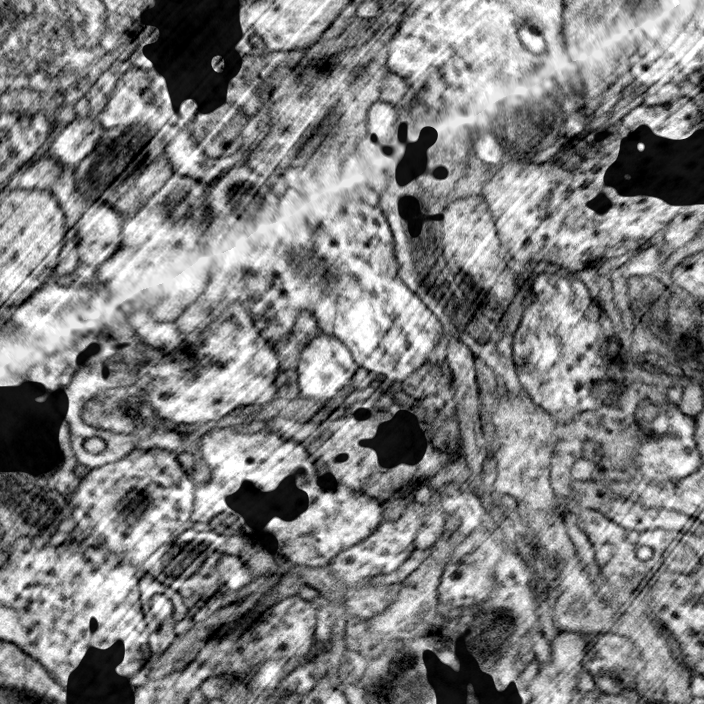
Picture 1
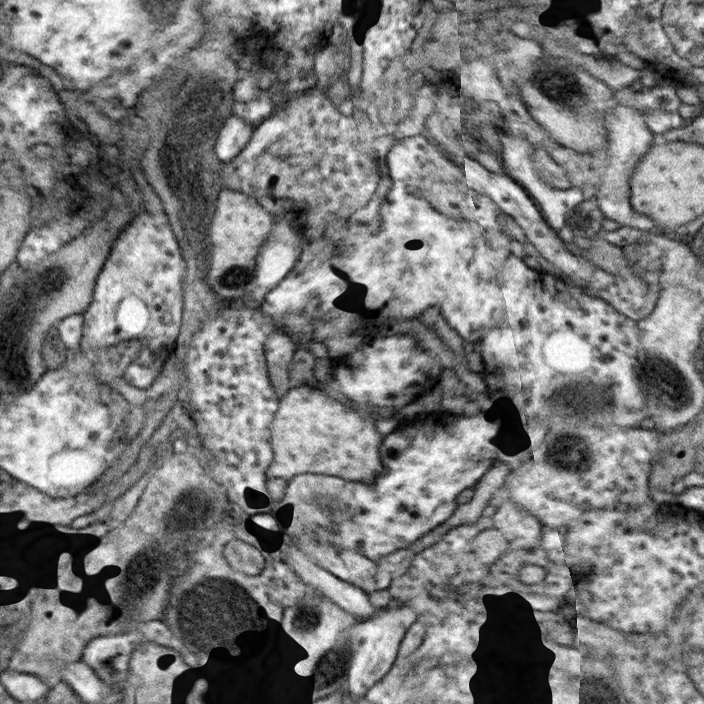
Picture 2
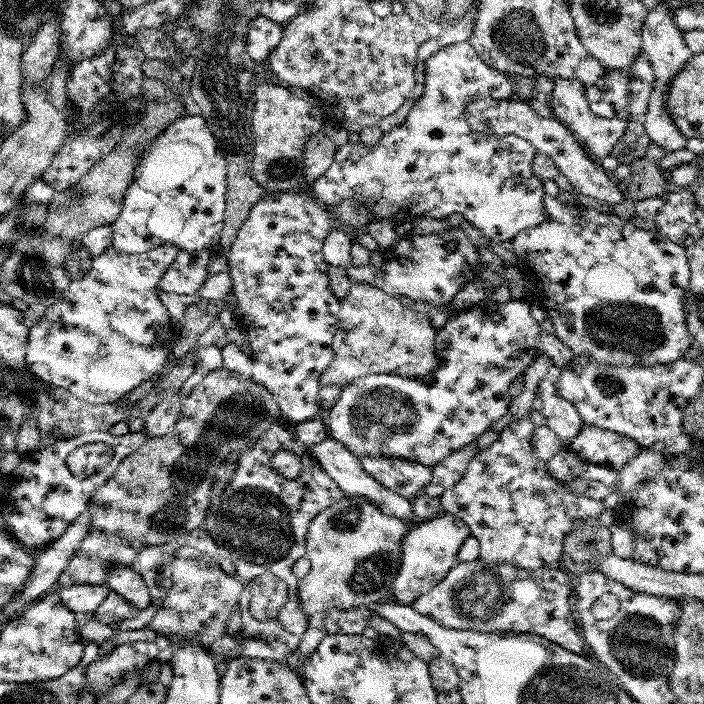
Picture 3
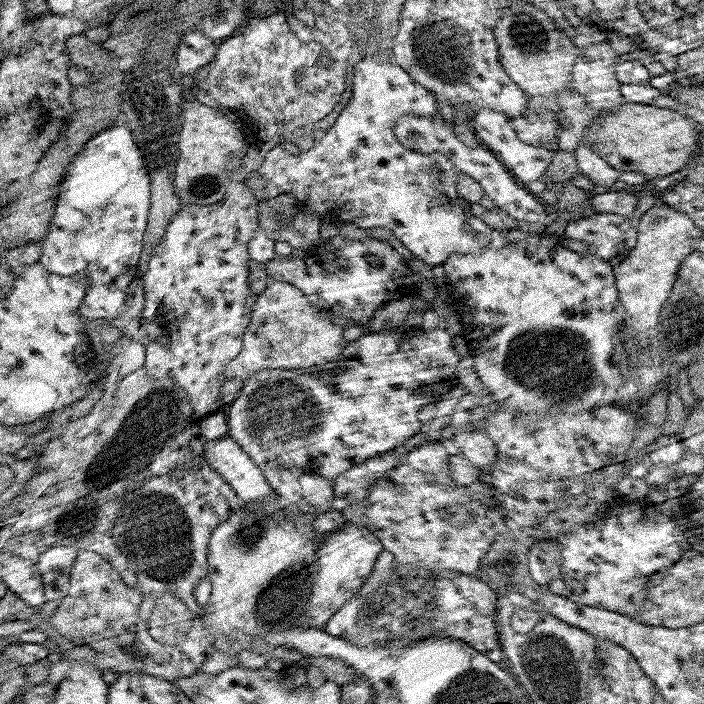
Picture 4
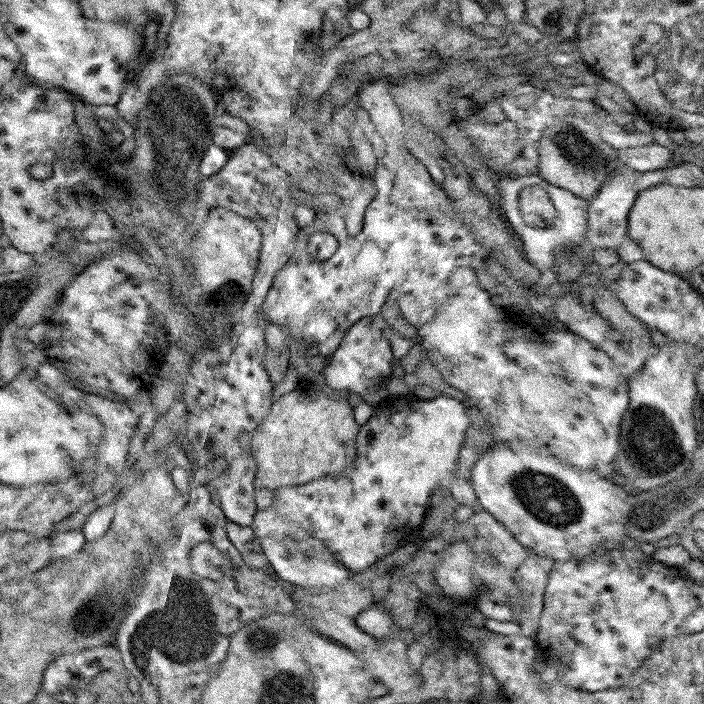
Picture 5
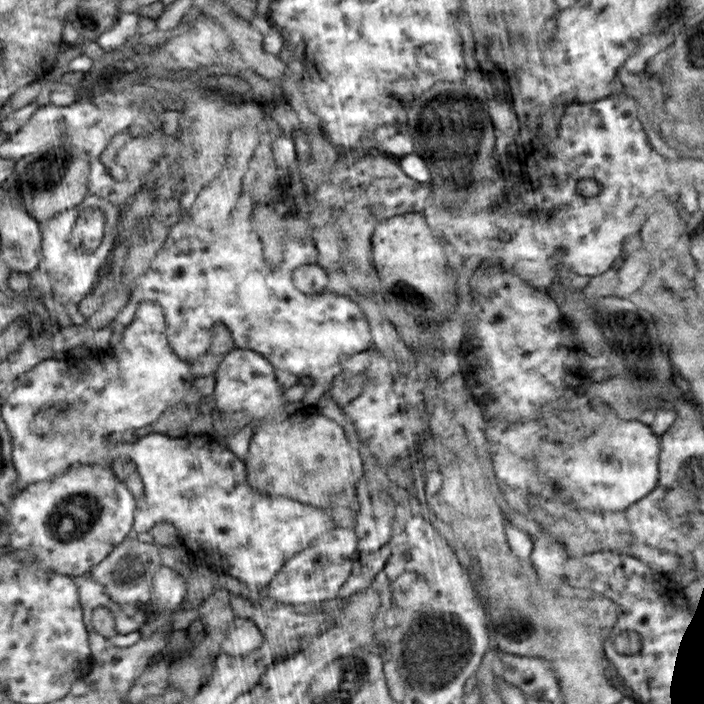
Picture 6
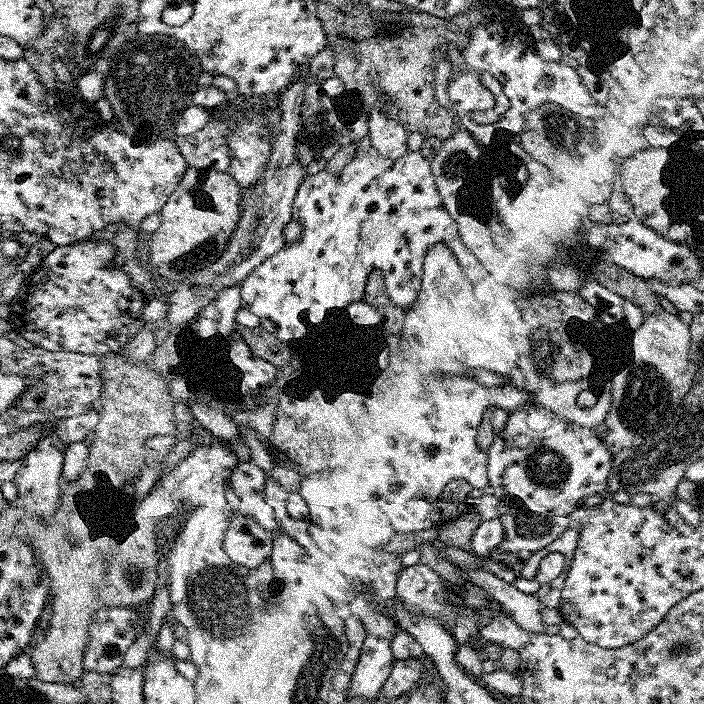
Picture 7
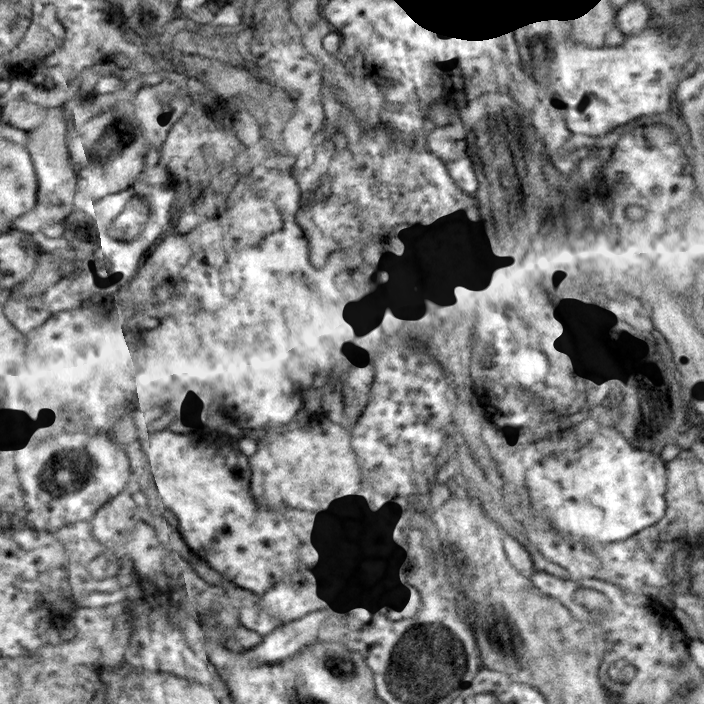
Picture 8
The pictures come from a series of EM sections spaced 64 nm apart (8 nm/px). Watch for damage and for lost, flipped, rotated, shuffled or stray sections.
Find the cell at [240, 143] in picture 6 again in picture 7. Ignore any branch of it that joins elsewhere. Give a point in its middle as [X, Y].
[391, 140]

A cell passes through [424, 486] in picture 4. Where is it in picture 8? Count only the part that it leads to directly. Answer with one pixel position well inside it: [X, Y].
[164, 599]

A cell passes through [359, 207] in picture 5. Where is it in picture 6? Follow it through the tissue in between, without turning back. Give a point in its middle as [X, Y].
[270, 228]

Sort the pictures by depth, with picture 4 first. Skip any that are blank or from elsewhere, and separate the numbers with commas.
4, 3, 2, 8, 5, 6, 7, 1

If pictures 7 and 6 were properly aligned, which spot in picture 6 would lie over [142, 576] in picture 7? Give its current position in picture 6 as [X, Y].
[509, 630]

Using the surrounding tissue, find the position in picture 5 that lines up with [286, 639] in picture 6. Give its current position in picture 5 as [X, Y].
[332, 621]

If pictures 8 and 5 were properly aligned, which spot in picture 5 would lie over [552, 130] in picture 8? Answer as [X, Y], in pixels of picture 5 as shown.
[132, 105]

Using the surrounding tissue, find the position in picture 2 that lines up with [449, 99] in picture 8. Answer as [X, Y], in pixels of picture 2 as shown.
[258, 61]

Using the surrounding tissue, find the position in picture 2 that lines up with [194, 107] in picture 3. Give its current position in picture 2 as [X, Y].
[158, 202]

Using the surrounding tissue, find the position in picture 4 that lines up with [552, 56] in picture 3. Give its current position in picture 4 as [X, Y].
[472, 76]

